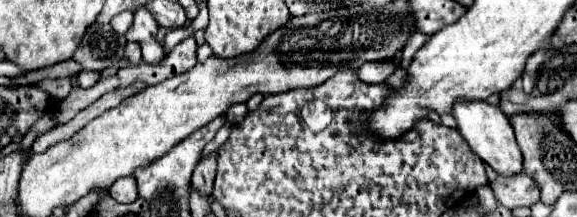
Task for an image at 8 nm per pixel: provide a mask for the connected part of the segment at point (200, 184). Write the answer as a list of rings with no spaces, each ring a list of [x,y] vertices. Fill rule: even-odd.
[[[215,153],[209,155],[207,159],[201,159],[199,165],[195,167],[193,171],[193,181],[191,185],[203,195],[203,197],[211,197],[211,191],[213,191],[213,181],[215,181]]]

